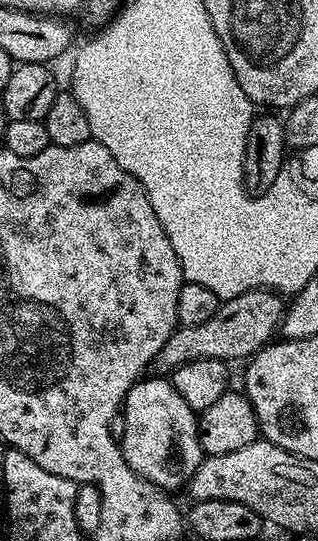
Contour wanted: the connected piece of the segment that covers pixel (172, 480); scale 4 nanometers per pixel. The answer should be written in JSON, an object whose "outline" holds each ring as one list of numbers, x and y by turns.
{"outline":[[142,377,125,394,123,413,126,432,119,445,127,464,143,476,143,480,166,492,174,492,180,486,181,489,188,487,203,457,197,435,198,415,189,407,187,400,175,392,168,377,149,377]]}

